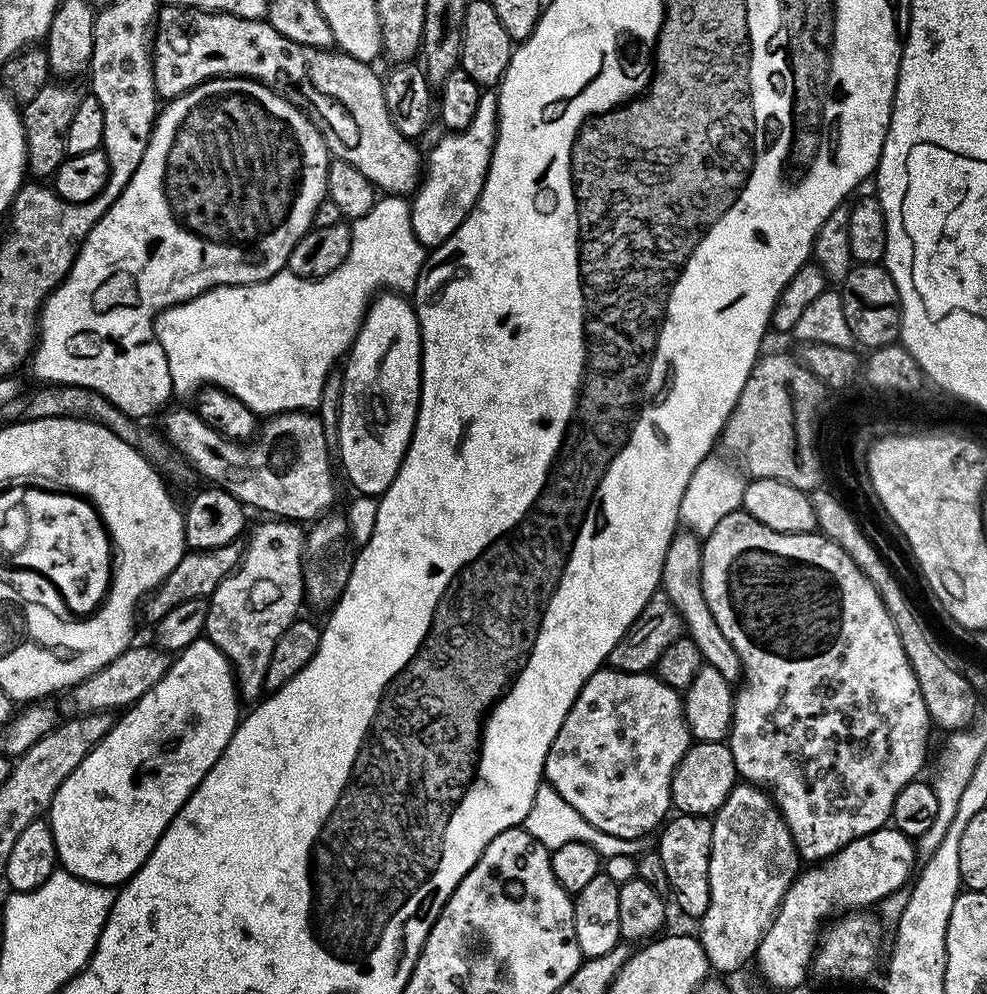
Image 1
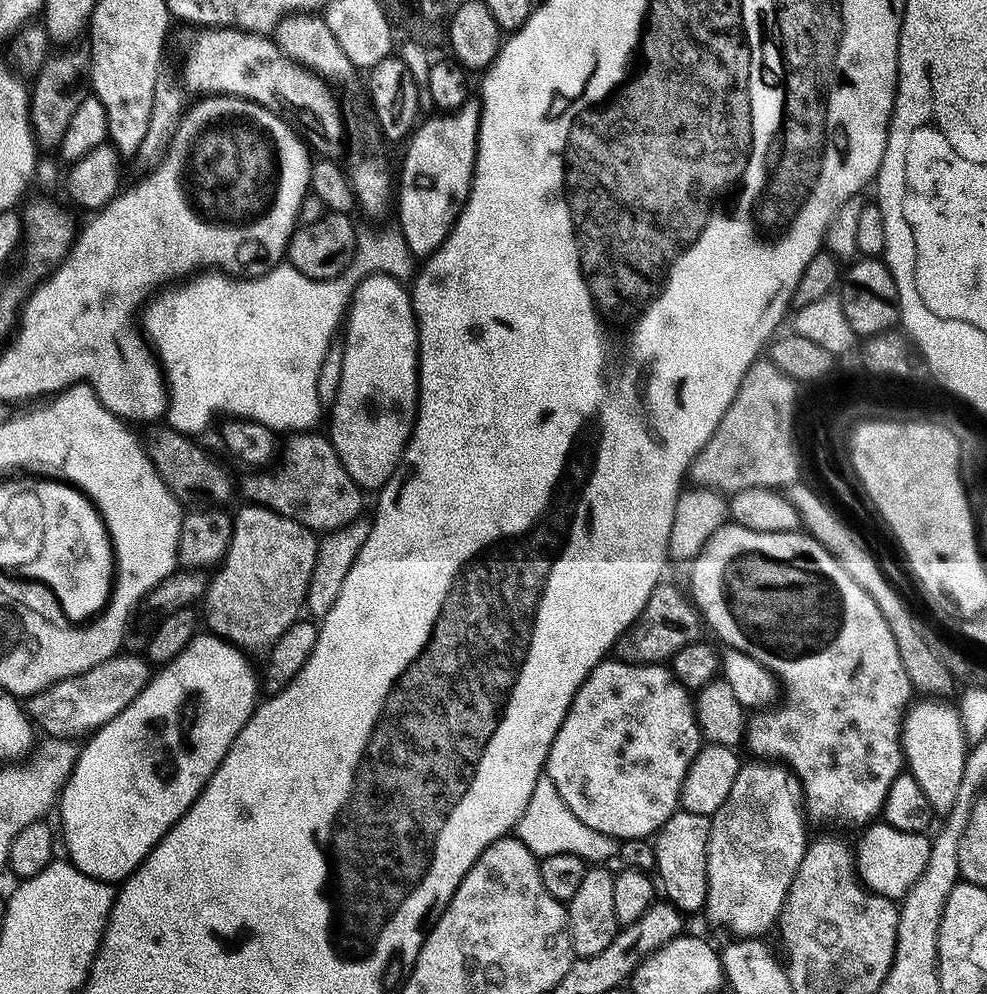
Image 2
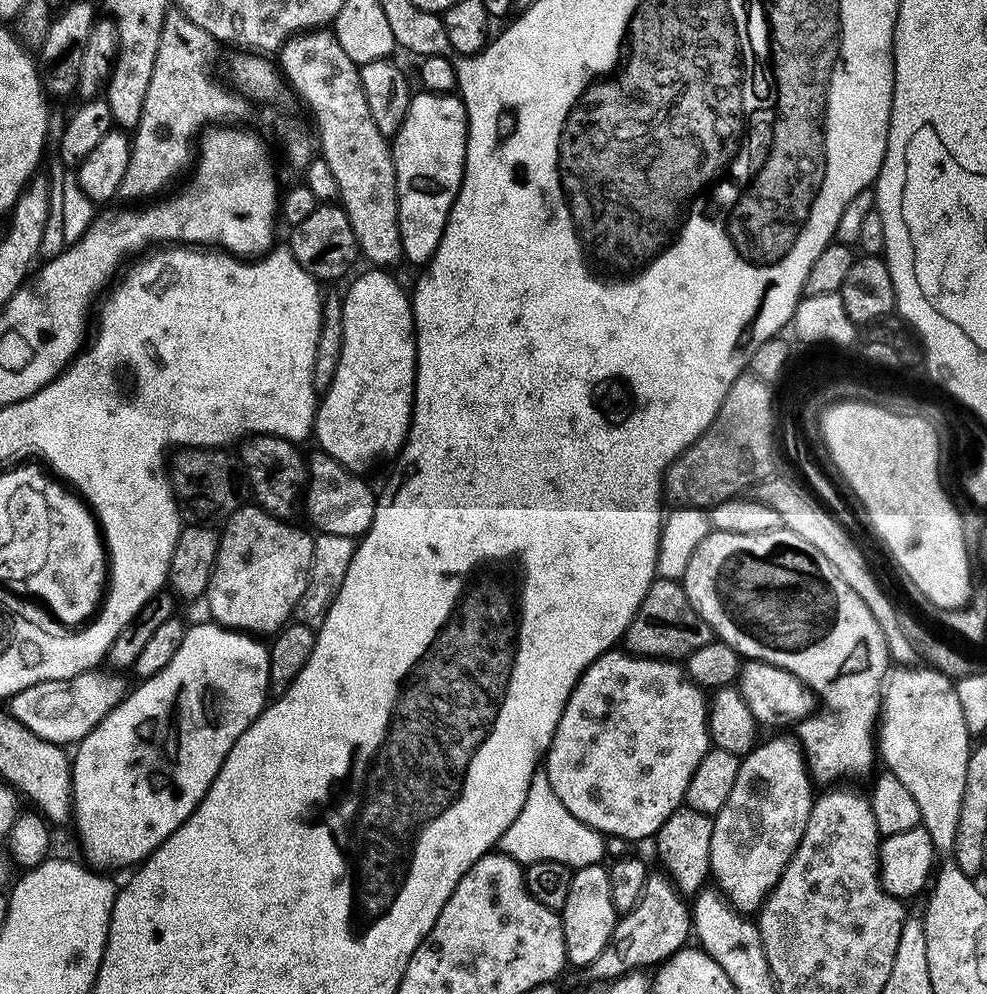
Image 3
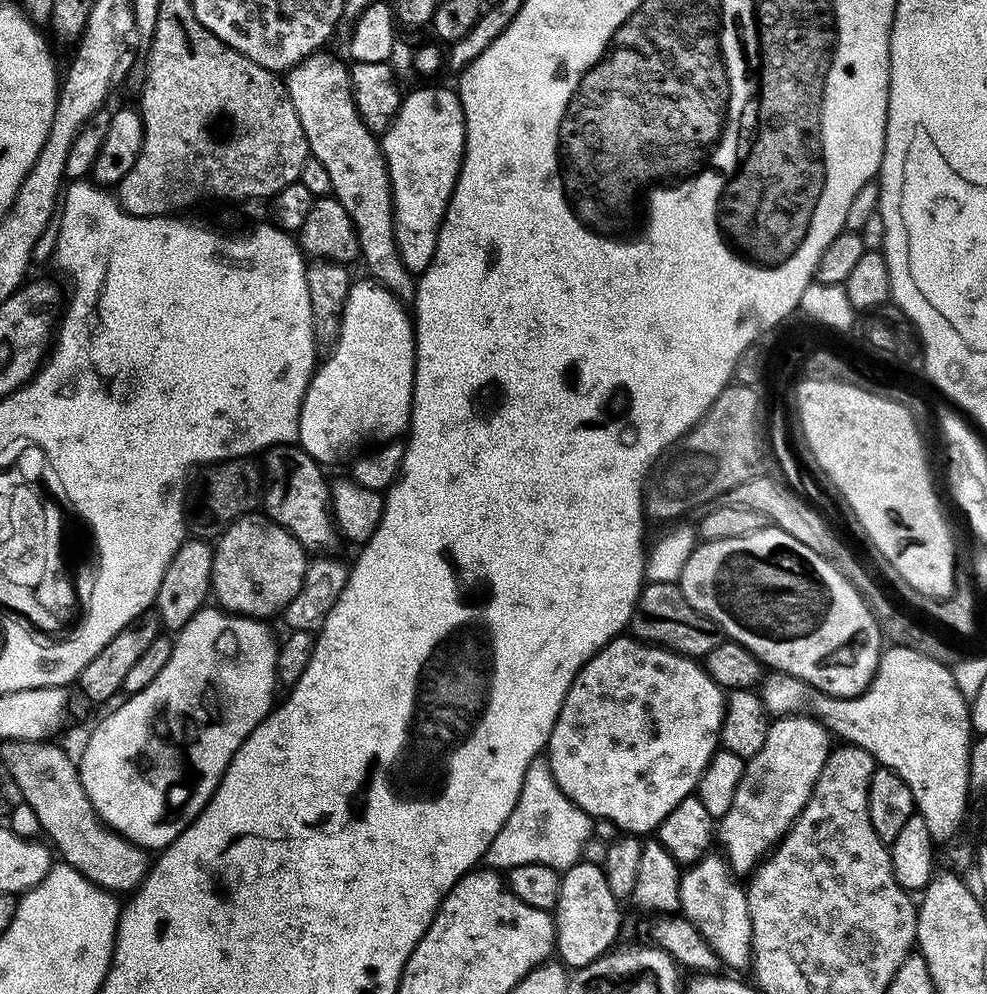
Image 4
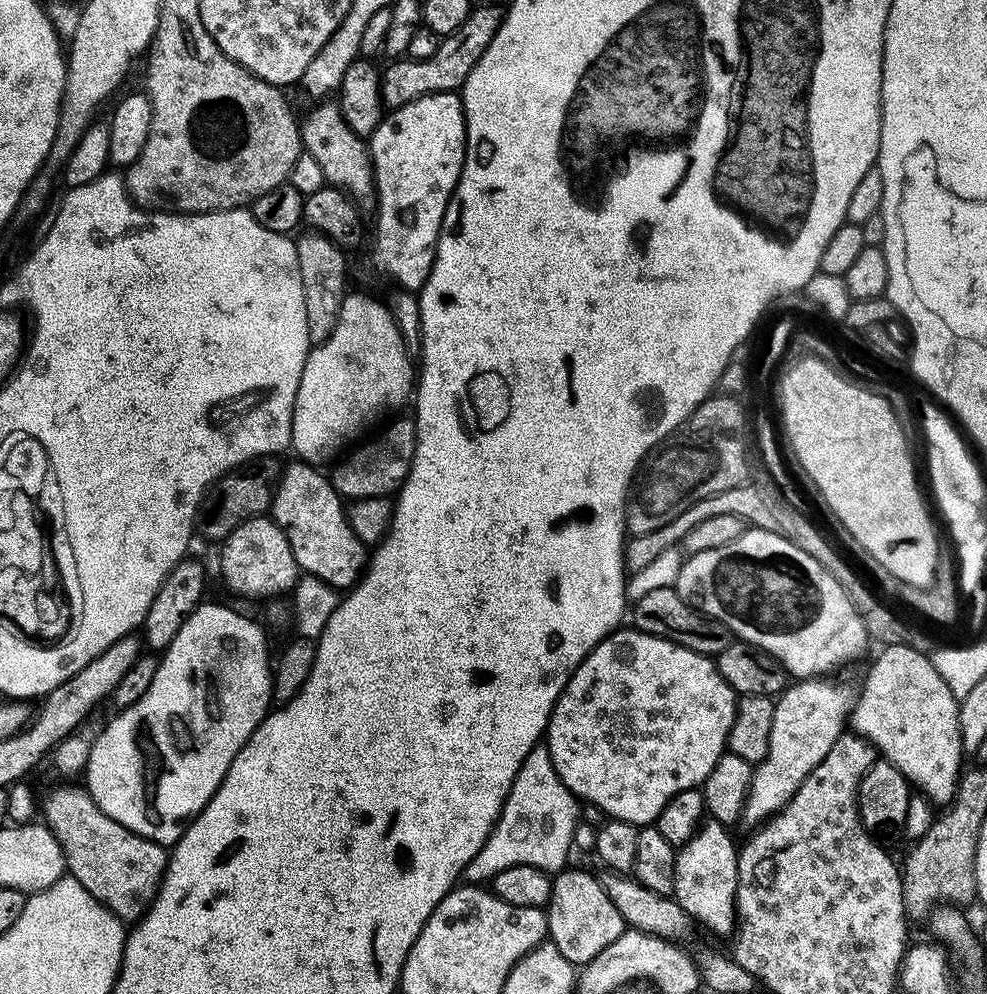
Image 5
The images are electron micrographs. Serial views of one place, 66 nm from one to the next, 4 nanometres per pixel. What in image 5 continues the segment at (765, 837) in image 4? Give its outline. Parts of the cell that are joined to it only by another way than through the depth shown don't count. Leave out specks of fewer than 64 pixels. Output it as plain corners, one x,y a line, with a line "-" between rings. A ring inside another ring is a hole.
804,678
799,682
787,685
775,701
774,726
770,726
770,750
768,756
761,764
752,769
752,781
749,784
748,797
744,803
743,823
751,826
759,826
766,820
771,820
777,812
781,812
794,798
798,786
812,773
814,766
830,754
832,747
838,742
838,738
846,731
846,721
851,717
852,710
858,699
858,688
847,684
844,680
832,680
836,678

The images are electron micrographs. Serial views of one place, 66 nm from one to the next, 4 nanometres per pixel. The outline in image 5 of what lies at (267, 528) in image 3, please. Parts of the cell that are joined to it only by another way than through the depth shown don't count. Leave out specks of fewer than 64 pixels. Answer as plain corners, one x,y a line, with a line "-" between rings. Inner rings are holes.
267,515
255,516
244,523
240,523
228,537
223,539
222,552
220,554
220,572
227,586
236,594
248,598
276,598
278,594
289,593
296,585
300,571
294,562
293,551
282,530

